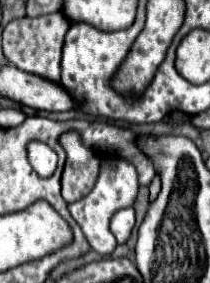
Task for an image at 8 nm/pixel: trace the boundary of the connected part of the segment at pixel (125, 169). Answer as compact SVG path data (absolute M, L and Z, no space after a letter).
M117 158L115 164L107 164L105 162L101 166L101 174L97 178L97 184L95 184L95 188L85 198L69 204L71 216L77 220L77 224L81 226L87 242L91 244L91 248L97 254L105 256L105 254L111 254L115 250L117 242L115 242L115 236L109 230L109 220L111 220L111 216L117 210L133 206L135 196L137 196L137 188L139 188L139 184L137 184L137 172L135 172L135 168L127 160Z

